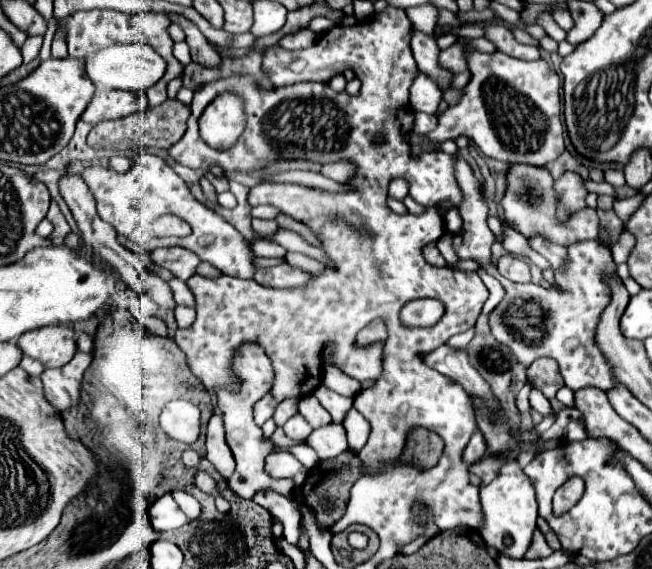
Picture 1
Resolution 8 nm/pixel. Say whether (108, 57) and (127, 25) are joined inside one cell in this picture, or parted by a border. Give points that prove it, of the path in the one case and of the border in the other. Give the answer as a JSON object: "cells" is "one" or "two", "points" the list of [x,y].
{"cells":"two","points":[[108,47],[114,44],[132,44]]}

